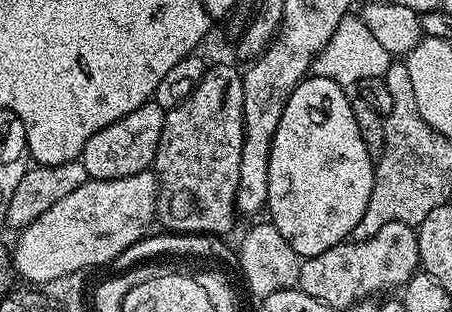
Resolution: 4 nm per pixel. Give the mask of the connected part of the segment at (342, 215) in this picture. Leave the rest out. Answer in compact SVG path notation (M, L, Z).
M315 74L309 75L307 78L300 81L296 85L294 94L290 94L290 98L286 102L286 110L282 110L282 118L278 122L278 130L274 134L272 139L272 149L270 150L270 166L268 167L268 202L266 205L267 215L270 217L270 223L278 230L278 234L282 234L282 238L286 238L286 242L290 242L290 246L300 255L301 258L307 258L314 254L322 254L322 250L330 250L330 246L338 246L344 243L345 240L349 239L354 230L354 226L358 226L358 222L362 222L362 214L366 214L366 202L370 202L370 190L374 190L374 178L376 177L376 170L374 167L374 157L366 150L366 142L362 142L362 133L358 130L358 122L354 118L354 110L352 109L352 100L350 96L347 96L345 85L334 82L330 78L322 78Z

